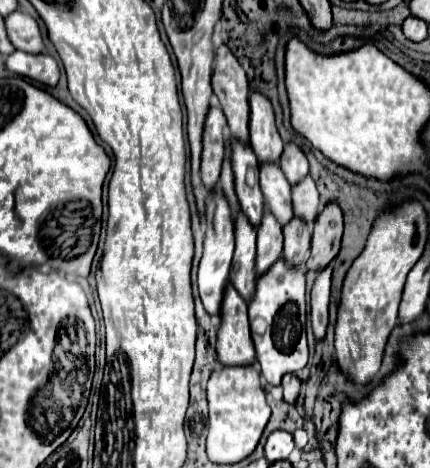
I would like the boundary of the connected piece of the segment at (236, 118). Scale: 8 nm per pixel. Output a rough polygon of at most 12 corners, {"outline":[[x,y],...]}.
{"outline":[[226,44],[212,88],[232,136],[248,142],[248,76]]}

